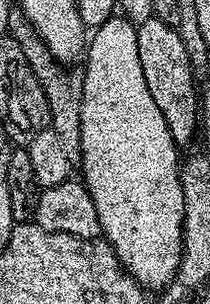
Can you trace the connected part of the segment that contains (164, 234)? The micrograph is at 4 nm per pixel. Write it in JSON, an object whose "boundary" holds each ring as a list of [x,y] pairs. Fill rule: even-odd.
{"boundary":[[[113,16],[101,25],[95,27],[90,41],[86,46],[86,61],[82,66],[84,72],[84,87],[82,88],[82,152],[80,153],[79,169],[84,170],[82,181],[94,200],[94,208],[98,208],[100,232],[105,242],[110,243],[118,260],[125,270],[145,288],[164,286],[176,277],[176,269],[180,267],[182,244],[184,243],[184,201],[182,200],[182,184],[180,183],[181,159],[176,158],[178,147],[170,136],[170,128],[166,128],[166,116],[154,104],[154,96],[150,96],[150,88],[146,88],[146,76],[142,76],[142,60],[138,56],[138,36],[136,26],[123,16]]]}

